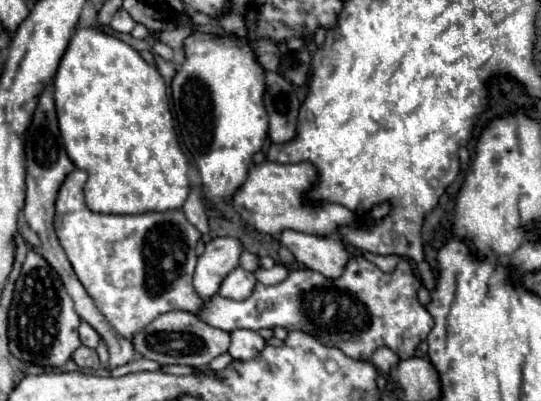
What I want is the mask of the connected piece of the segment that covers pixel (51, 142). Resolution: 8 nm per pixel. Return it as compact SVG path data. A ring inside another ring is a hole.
M46 86L40 96L38 96L38 104L36 104L36 110L34 110L34 118L32 118L32 124L28 128L28 138L26 138L26 202L24 202L24 208L22 208L22 214L28 222L28 226L38 234L40 238L40 254L46 258L46 262L58 272L58 276L62 278L62 284L66 288L66 292L72 296L74 300L74 308L78 312L78 316L82 320L86 320L100 336L102 340L106 342L108 346L108 352L110 352L110 362L108 362L108 368L118 368L118 366L124 366L128 364L130 360L134 360L134 348L128 340L120 338L110 326L108 322L104 320L104 316L96 310L94 306L94 300L86 294L84 286L78 282L62 246L58 244L58 238L56 238L56 232L54 232L54 200L56 200L56 194L58 194L58 188L60 184L64 182L66 174L70 174L74 170L74 164L72 160L68 158L66 150L64 150L64 144L62 144L62 138L60 138L60 130L58 130L58 120L56 120L56 106L54 106L54 96L52 96L52 86Z

